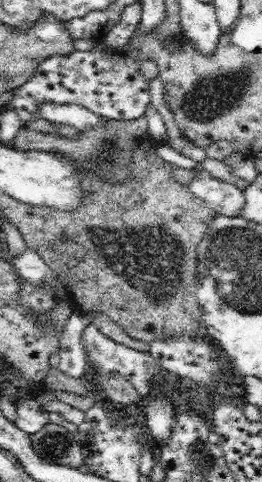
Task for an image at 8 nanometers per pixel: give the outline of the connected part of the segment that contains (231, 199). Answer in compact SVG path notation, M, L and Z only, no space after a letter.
M196 170L187 186L196 198L204 201L217 215L234 217L244 207L245 197L242 190L234 183L212 176L206 170Z

